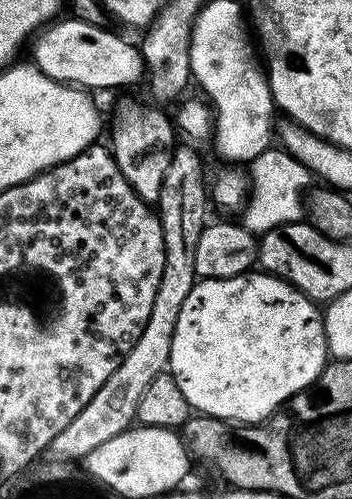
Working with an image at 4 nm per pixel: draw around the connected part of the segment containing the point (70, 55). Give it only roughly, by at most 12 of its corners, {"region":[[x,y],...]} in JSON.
{"region":[[89,21],[37,34],[33,64],[87,91],[134,85],[144,57]]}

